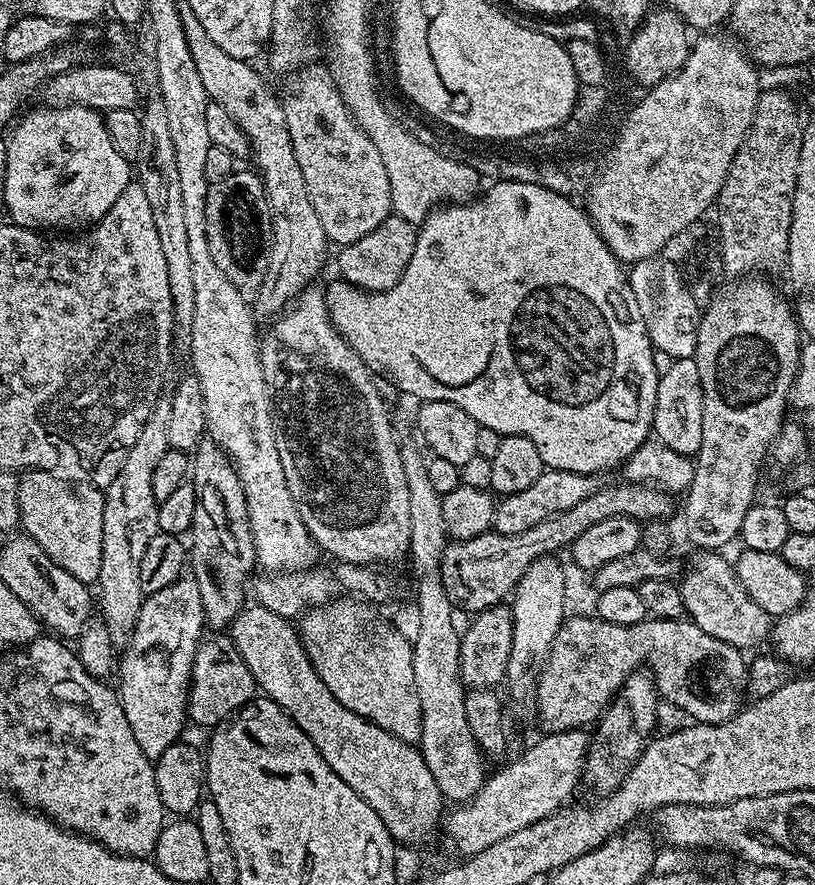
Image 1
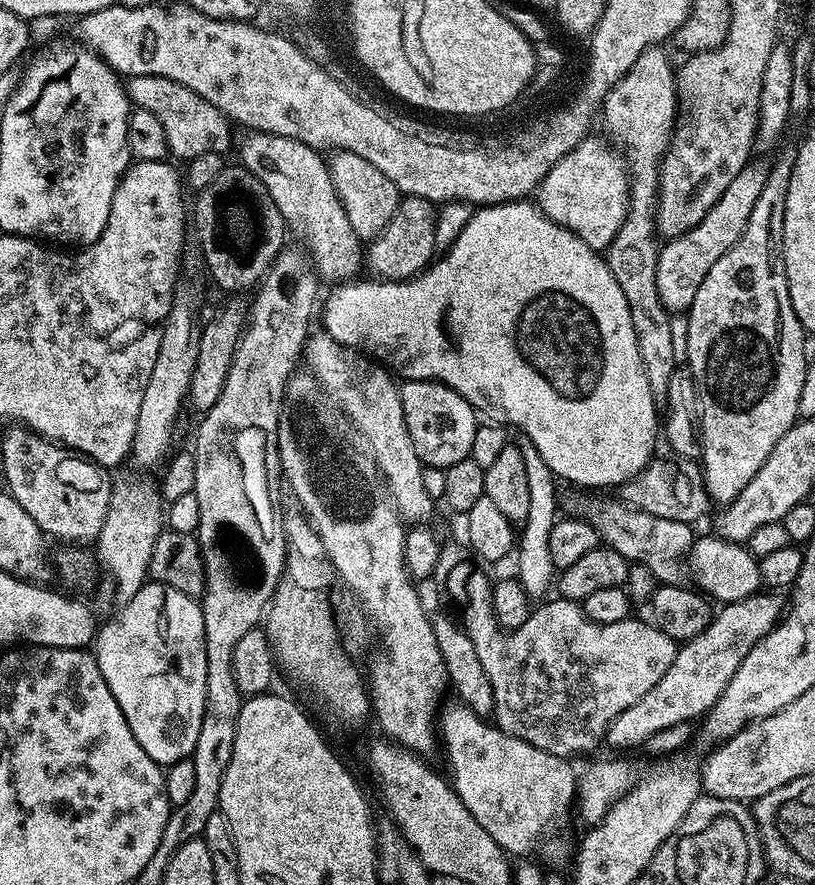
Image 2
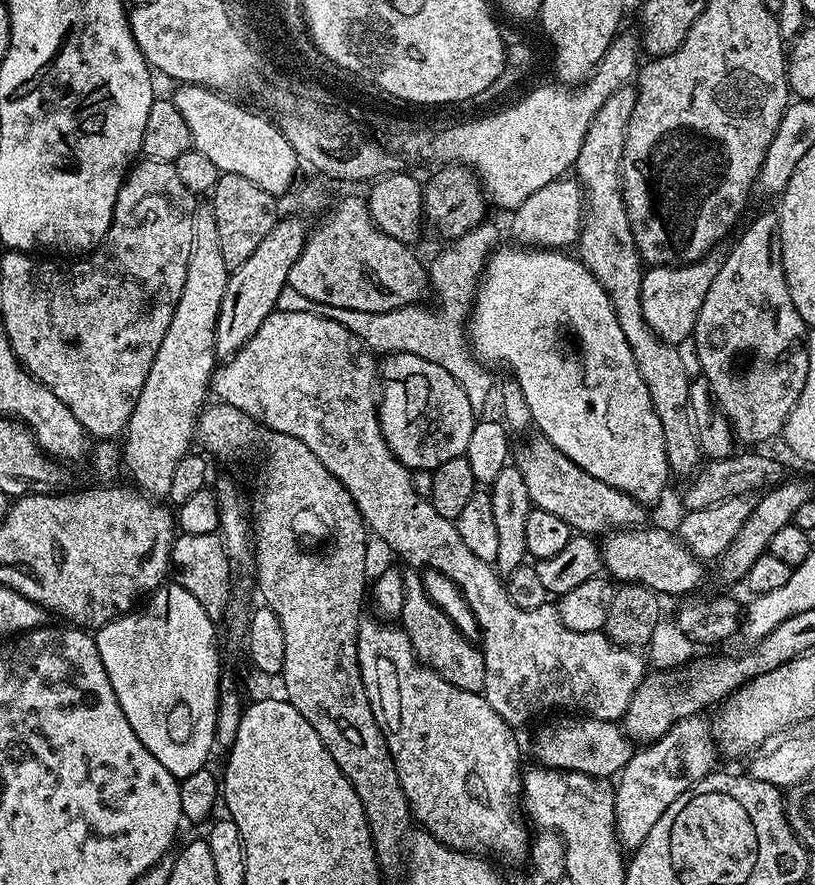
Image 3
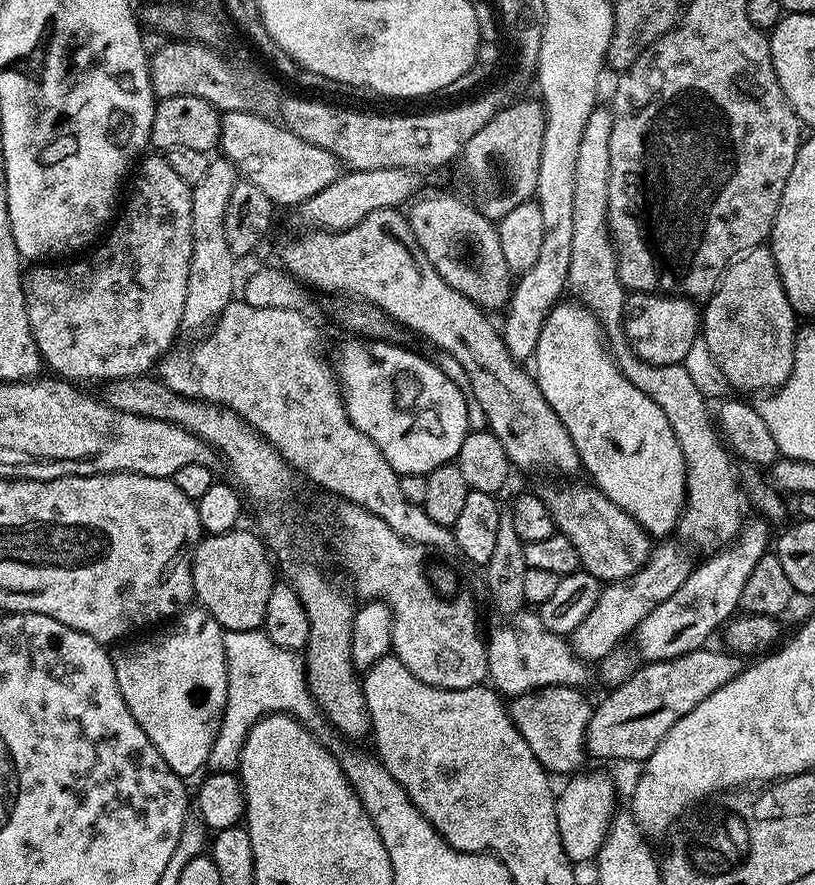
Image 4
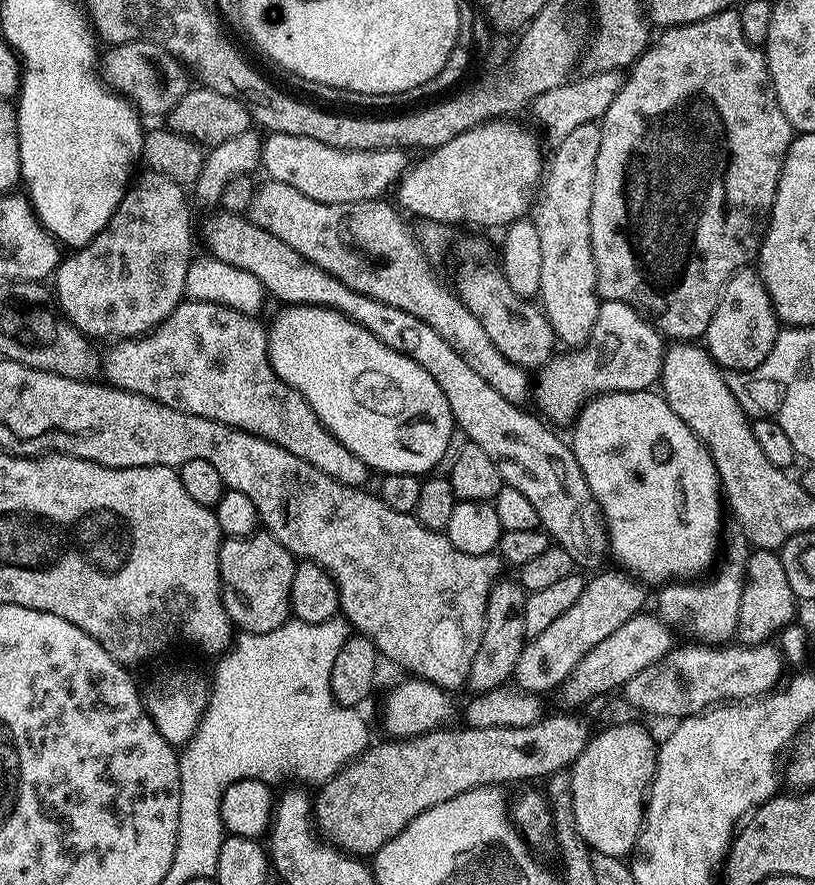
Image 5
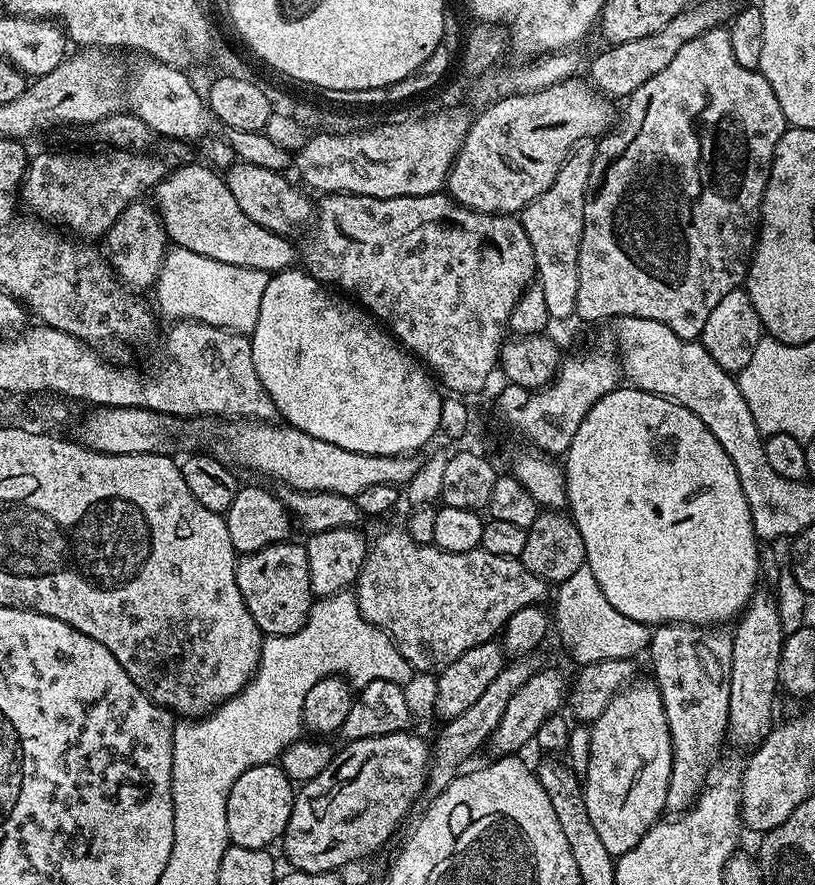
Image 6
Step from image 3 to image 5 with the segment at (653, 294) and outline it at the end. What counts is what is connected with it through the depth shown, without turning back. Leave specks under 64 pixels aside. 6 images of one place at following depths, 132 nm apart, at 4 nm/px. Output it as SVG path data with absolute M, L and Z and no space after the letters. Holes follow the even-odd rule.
M605 300L587 344L565 351L565 356L557 355L539 369L540 377L534 380L535 411L553 425L571 425L594 396L651 389L659 381L665 351L665 337L651 320L626 302Z

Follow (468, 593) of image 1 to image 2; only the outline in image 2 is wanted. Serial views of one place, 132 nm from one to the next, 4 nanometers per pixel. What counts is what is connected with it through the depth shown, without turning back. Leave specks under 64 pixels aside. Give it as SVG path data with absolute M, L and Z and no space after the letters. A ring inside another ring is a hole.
M667 455L661 460L660 457L654 458L634 479L619 485L619 499L630 505L631 508L637 508L646 514L695 525L696 520L702 519L704 511L710 508L701 465L697 461L687 460L685 456Z

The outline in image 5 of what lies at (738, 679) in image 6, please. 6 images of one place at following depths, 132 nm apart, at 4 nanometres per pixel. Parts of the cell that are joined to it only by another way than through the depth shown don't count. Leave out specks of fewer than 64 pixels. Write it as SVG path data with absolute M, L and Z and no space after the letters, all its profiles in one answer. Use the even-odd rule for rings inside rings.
M758 548L752 551L746 566L746 582L742 586L742 603L738 605L738 626L735 639L747 646L771 641L786 625L797 619L798 601L790 582L786 582L786 570L782 567L779 551Z

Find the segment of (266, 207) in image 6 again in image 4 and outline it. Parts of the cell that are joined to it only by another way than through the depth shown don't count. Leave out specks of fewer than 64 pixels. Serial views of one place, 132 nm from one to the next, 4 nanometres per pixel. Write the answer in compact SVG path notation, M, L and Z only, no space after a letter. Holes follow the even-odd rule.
M379 208L374 214L366 214L353 228L345 232L326 232L312 230L301 240L296 240L284 252L283 267L305 285L313 284L324 292L340 292L341 297L354 300L365 300L378 306L397 325L417 332L424 340L429 340L436 350L445 352L456 358L466 370L469 384L466 387L471 399L482 408L488 423L487 431L492 432L498 442L502 442L502 450L506 450L508 460L513 469L524 472L561 472L564 476L572 476L581 471L580 455L566 430L562 426L562 418L554 414L550 402L536 385L536 377L527 367L521 366L506 350L503 335L487 320L485 309L479 308L470 298L466 298L458 290L450 287L434 270L434 266L417 248L412 239L412 231L403 211L394 208Z

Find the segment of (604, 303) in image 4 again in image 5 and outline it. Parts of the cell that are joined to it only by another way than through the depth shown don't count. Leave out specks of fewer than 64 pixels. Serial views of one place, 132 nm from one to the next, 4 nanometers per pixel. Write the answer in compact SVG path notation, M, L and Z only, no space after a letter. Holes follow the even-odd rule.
M599 123L583 124L555 145L556 153L547 161L542 191L534 204L534 223L538 230L538 246L542 246L542 286L539 307L550 322L557 341L575 350L587 344L598 318L601 299L596 294L596 267L590 242L590 194L594 190L594 162L598 162L598 149L602 146ZM739 530L727 533L714 571L699 582L669 582L659 589L656 600L660 603L658 615L673 629L689 632L693 641L704 646L724 646L735 637L738 626L738 605L742 603L742 586L746 582L746 566L753 549L746 534Z

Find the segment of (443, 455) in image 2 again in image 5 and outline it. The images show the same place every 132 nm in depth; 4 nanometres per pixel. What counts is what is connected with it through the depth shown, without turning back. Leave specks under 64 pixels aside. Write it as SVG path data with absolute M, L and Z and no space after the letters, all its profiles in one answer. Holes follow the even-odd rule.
M289 304L279 310L272 324L267 325L270 366L282 382L306 398L324 423L324 429L334 434L350 454L362 458L369 469L377 468L377 473L405 472L418 477L431 473L439 465L454 427L450 402L446 402L442 386L418 362L406 354L398 354L398 350L390 350L370 330L358 326L338 310L313 304Z

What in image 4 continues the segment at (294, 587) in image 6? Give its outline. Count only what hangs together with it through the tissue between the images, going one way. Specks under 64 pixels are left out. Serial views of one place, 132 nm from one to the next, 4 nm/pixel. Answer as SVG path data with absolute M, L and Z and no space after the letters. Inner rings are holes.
M233 530L217 536L205 535L192 549L192 581L194 582L195 599L199 607L209 612L225 632L257 631L266 618L266 606L270 602L272 587L278 582L278 572L274 567L274 560L269 553L268 545L255 531L252 531L253 533L240 531Z

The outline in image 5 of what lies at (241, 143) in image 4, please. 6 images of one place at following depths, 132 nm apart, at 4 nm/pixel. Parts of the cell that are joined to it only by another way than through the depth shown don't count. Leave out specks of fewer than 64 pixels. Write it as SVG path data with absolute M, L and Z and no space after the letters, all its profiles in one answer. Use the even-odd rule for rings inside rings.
M274 132L263 137L260 163L271 179L294 186L294 190L306 194L306 198L314 198L314 202L349 204L374 200L383 197L387 188L395 189L410 164L404 156L407 155L403 148L347 152L314 142L314 138Z

